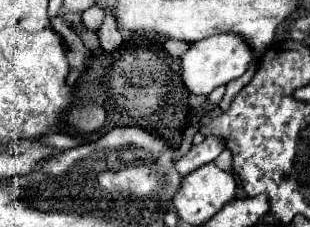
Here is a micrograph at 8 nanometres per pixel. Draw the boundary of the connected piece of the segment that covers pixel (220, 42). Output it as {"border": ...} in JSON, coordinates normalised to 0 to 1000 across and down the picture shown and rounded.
{"border":[[[748,145],[684,154],[671,172],[652,172],[652,181],[619,189],[613,216],[587,242],[587,260],[581,260],[587,374],[600,383],[606,410],[626,410],[626,419],[677,419],[697,383],[729,374],[748,348],[774,339],[800,304],[800,286],[806,286],[813,260],[819,260],[813,216],[768,154],[748,154]]]}

